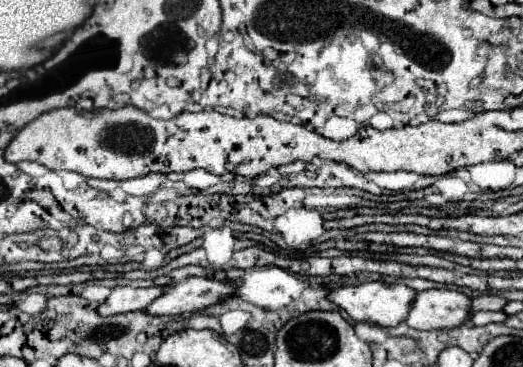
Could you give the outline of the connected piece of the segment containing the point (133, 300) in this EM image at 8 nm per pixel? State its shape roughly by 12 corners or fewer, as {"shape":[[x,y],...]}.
{"shape":[[115,287],[97,313],[143,311],[161,287]]}

